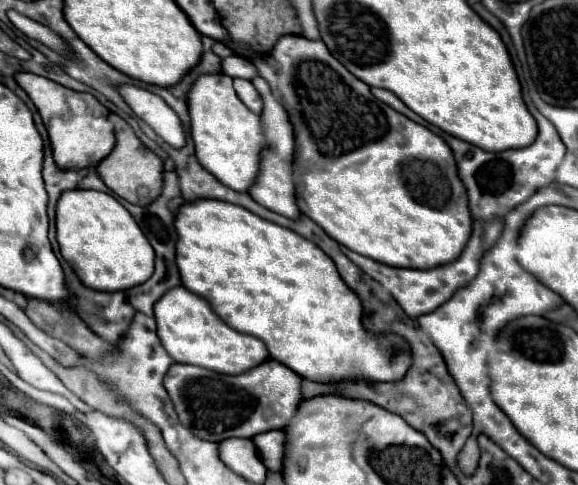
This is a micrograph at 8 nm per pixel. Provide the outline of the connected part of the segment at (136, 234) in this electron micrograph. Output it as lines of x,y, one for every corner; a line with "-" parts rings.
68,190
56,206
56,240
60,254
80,282
98,292
130,290
154,272
154,250
130,212
110,194
98,190

